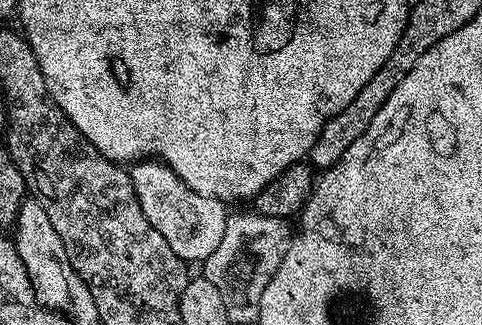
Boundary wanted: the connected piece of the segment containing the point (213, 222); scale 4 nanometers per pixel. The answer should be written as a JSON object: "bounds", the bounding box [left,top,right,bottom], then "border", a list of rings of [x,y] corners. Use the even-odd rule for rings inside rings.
{"bounds":[130,159,230,261],"border":[[[159,159],[133,162],[130,174],[138,205],[146,221],[150,221],[150,225],[154,225],[154,229],[166,237],[166,245],[170,245],[180,259],[203,261],[214,253],[214,249],[218,249],[218,241],[222,241],[222,233],[226,233],[226,221],[230,214],[229,208],[224,208],[227,207],[225,200],[194,193],[194,189],[190,189],[190,185],[186,185],[186,181],[182,181],[174,169]]]}

